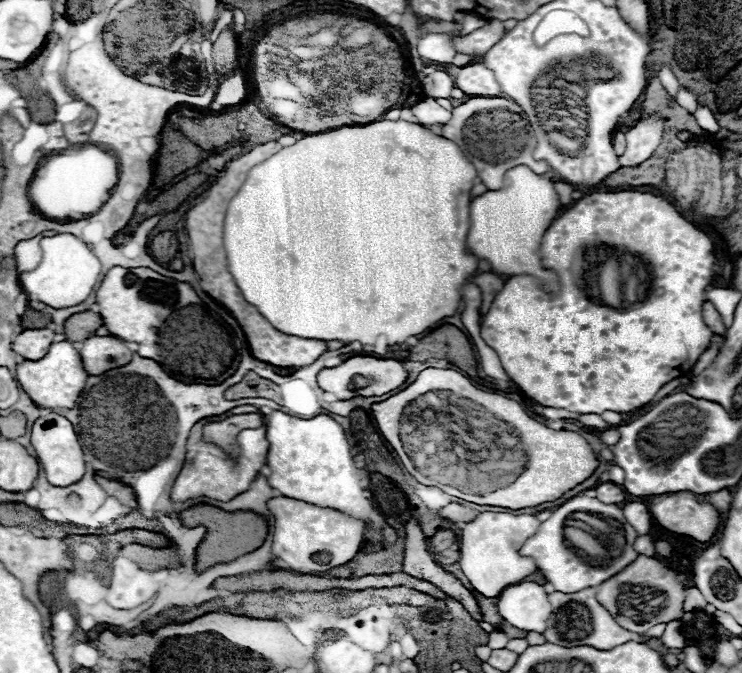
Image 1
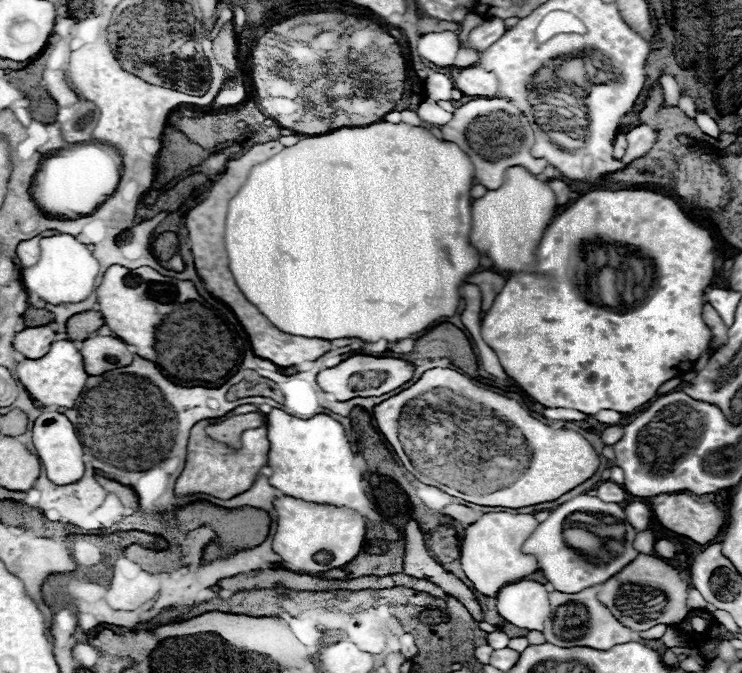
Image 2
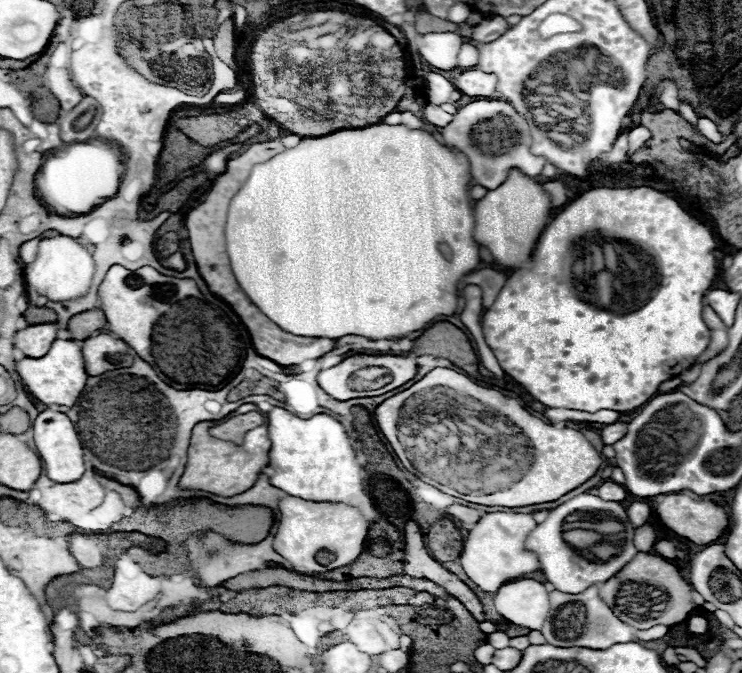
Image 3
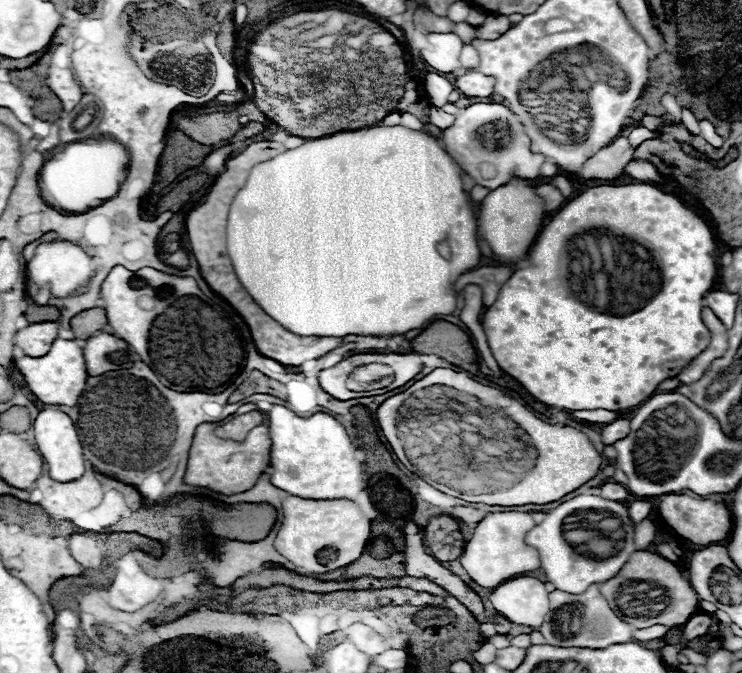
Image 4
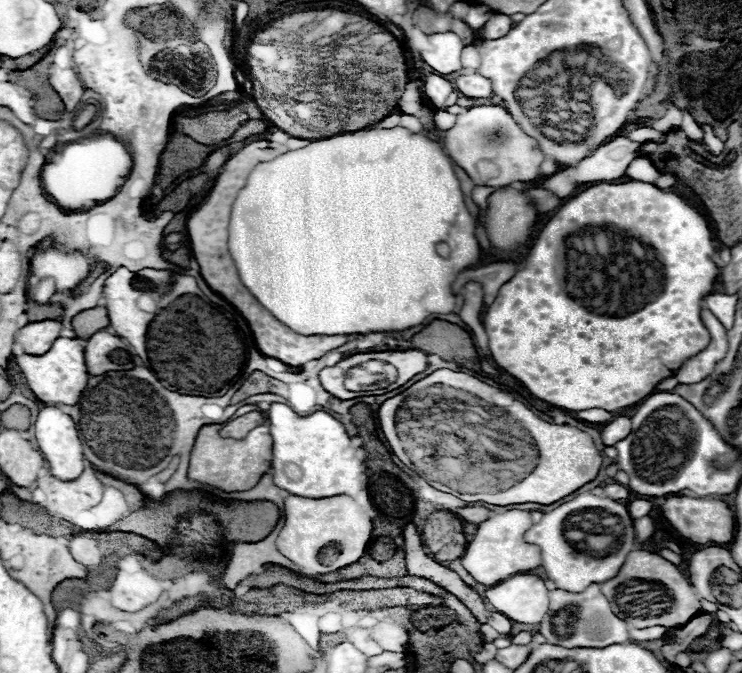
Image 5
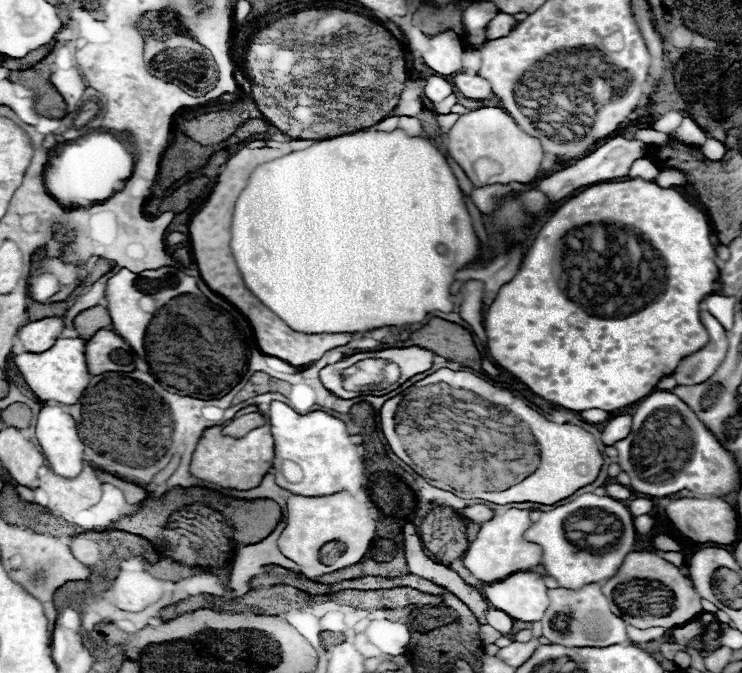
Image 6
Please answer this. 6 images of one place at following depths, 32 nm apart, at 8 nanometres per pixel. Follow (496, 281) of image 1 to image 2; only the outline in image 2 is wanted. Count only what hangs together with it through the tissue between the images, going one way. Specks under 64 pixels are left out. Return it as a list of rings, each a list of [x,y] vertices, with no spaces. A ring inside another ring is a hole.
[[[484,270],[484,272],[472,274],[470,278],[466,278],[466,282],[472,282],[482,290],[482,312],[486,312],[492,306],[496,294],[502,290],[506,278],[492,270]]]

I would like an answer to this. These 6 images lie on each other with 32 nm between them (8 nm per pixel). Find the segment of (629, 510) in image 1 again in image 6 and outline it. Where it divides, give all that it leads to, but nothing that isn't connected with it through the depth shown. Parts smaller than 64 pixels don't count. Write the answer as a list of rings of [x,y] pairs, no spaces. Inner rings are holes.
[[[636,498],[628,504],[628,510],[630,514],[636,518],[636,516],[642,516],[642,514],[648,514],[652,510],[652,500],[648,498]]]

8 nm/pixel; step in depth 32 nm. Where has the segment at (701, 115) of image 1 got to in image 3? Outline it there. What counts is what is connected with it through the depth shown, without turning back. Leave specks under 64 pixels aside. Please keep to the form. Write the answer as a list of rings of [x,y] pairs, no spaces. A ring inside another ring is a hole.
[[[702,116],[702,118],[698,118],[698,128],[700,128],[700,132],[706,136],[706,138],[710,138],[712,142],[722,142],[722,134],[718,132],[718,128],[716,128],[716,124],[710,120],[710,118],[706,118],[706,116]]]

